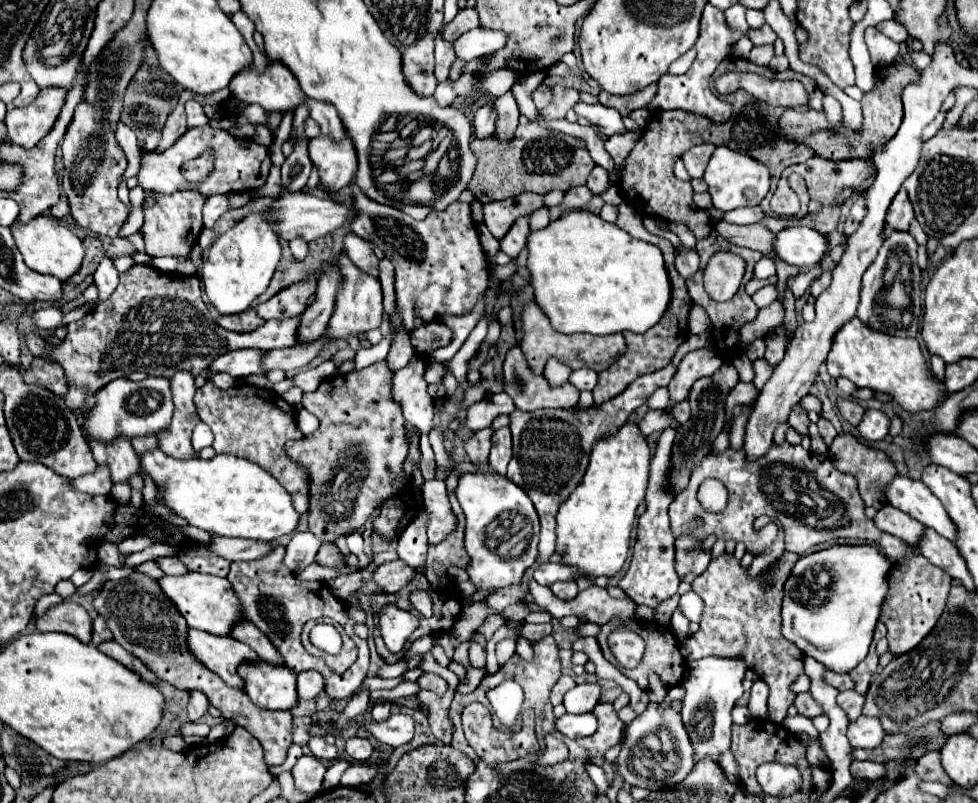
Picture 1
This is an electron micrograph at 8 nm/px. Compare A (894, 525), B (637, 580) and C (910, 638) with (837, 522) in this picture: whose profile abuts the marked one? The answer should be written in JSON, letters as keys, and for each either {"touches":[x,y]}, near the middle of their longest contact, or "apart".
{"A":{"touches":[893,536]},"B":{"touches":[669,518]},"C":{"touches":[906,559]}}

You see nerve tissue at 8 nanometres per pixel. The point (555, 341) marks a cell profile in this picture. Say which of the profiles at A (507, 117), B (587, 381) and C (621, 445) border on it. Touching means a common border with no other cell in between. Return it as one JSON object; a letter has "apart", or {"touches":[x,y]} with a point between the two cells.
{"A":"apart","B":{"touches":[587,368]},"C":"apart"}

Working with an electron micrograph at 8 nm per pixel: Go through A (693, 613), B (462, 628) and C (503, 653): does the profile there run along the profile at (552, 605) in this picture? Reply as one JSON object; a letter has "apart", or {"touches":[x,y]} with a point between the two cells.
{"A":"apart","B":"apart","C":"apart"}

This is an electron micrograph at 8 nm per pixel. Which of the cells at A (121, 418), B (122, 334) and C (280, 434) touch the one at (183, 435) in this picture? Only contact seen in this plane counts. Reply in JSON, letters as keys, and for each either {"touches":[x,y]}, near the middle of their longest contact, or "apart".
{"A":{"touches":[173,407]},"B":{"touches":[184,370]},"C":{"touches":[195,405]}}

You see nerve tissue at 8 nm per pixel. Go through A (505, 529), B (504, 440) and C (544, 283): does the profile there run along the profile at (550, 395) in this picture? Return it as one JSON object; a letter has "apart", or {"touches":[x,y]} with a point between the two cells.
{"A":"apart","B":"apart","C":"apart"}

